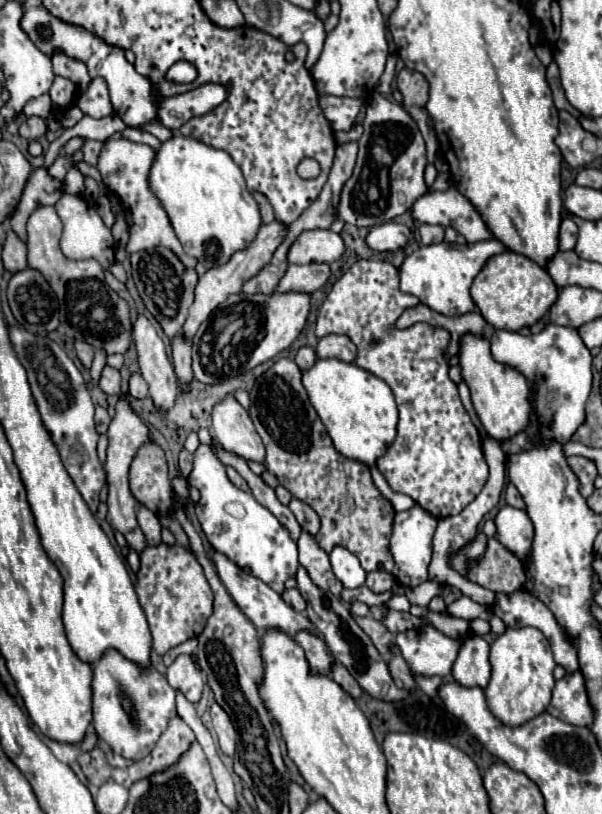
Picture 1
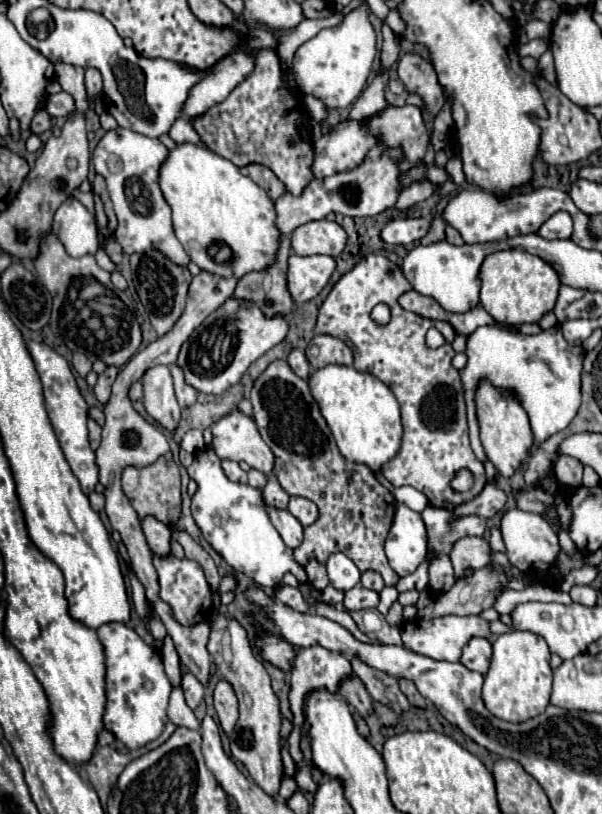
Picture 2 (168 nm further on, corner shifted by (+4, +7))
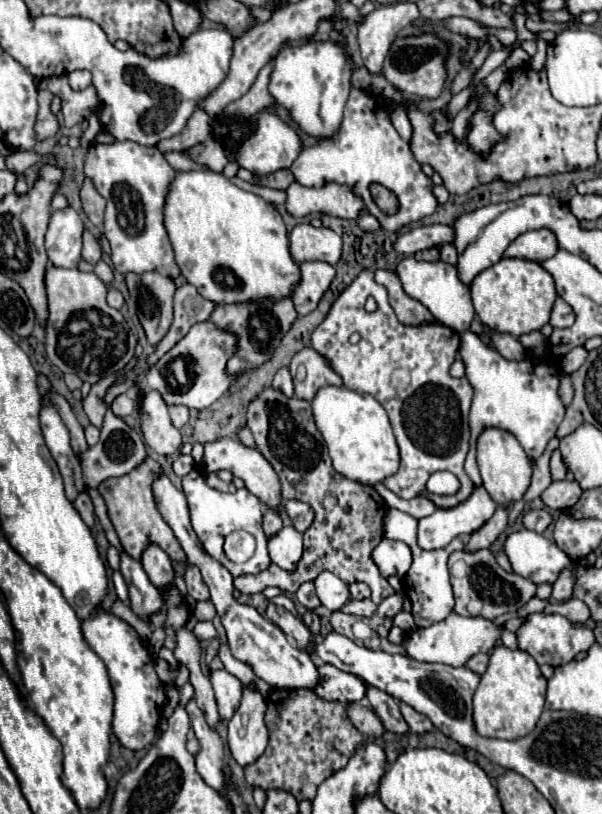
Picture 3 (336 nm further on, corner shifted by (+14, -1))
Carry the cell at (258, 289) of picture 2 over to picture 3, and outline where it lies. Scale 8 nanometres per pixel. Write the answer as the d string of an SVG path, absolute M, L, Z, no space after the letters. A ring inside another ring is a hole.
M283 298L279 302L261 302L257 304L231 304L231 306L215 306L209 320L221 328L231 332L237 338L237 352L229 358L227 372L229 376L241 376L243 372L251 372L253 368L269 362L281 342L281 338L289 332L293 322L297 320L297 312L293 308L291 298Z

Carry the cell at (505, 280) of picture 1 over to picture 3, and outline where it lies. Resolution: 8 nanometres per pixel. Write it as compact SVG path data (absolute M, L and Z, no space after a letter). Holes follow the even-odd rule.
M501 258L497 264L477 274L471 284L471 300L479 320L491 330L507 332L515 338L541 330L549 322L555 298L557 292L553 276L541 268L539 262L519 258Z

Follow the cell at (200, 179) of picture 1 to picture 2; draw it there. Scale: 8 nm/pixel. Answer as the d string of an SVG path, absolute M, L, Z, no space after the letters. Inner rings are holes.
M177 144L177 148L169 150L167 160L163 162L163 168L159 170L159 186L167 200L167 204L173 210L173 228L177 240L183 244L189 258L201 268L211 274L219 276L245 276L251 270L263 270L267 268L277 252L279 246L279 232L275 228L275 208L265 190L243 176L231 160L215 154L213 150L199 146L199 144ZM221 248L229 248L229 254L221 252Z

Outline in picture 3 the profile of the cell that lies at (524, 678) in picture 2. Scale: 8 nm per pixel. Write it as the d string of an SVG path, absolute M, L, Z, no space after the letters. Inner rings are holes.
M497 646L491 652L489 668L481 676L479 688L475 690L473 696L475 730L485 738L517 740L527 736L535 728L543 712L545 690L547 690L547 680L543 678L537 662L527 652Z

